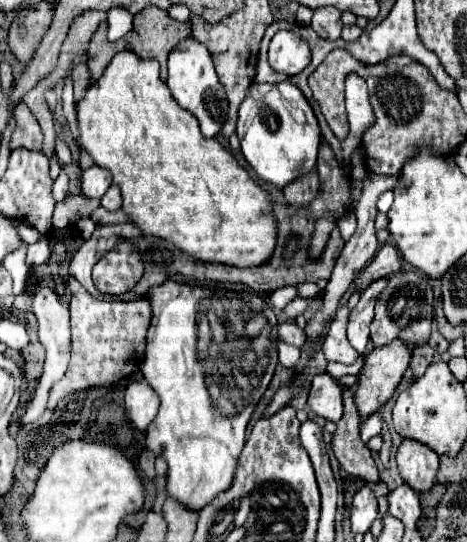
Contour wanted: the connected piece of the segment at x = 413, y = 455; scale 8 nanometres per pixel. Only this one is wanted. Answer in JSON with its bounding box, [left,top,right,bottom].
[396,439,438,493]

